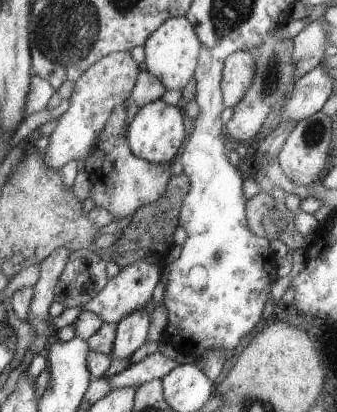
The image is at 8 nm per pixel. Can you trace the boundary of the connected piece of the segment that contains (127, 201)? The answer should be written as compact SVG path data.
M122 104L112 109L108 121L104 123L102 131L96 135L96 141L91 148L92 151L102 150L104 160L95 173L89 173L89 181L92 183L89 195L94 203L93 206L104 207L110 211L114 221L130 217L142 205L154 203L166 191L166 183L173 176L169 173L168 162L148 163L130 153L125 141L124 113L125 108Z

